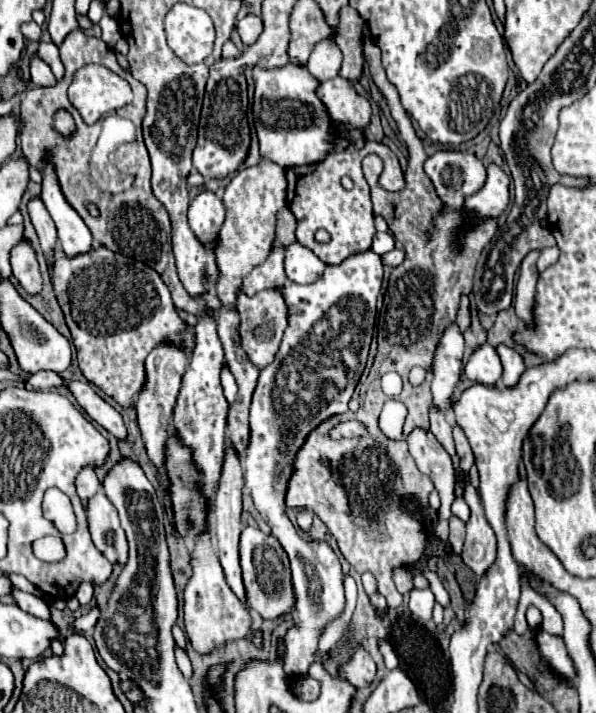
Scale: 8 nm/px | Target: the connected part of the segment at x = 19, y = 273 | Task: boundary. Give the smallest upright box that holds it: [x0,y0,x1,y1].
[10,239,42,295]

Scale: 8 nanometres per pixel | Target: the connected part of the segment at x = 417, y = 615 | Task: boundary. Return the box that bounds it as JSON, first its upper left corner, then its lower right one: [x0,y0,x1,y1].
[408,589,434,623]

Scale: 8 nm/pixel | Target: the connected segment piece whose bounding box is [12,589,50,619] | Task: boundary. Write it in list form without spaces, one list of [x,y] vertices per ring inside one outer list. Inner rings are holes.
[[[14,589],[12,597],[16,599],[16,603],[18,603],[18,607],[22,611],[26,611],[26,613],[38,617],[38,619],[50,619],[50,605],[48,605],[48,601],[44,601],[40,597],[34,597],[30,593],[24,593],[20,589]]]

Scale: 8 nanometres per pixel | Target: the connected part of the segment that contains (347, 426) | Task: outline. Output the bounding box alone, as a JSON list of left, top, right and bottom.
[332,421,364,439]

